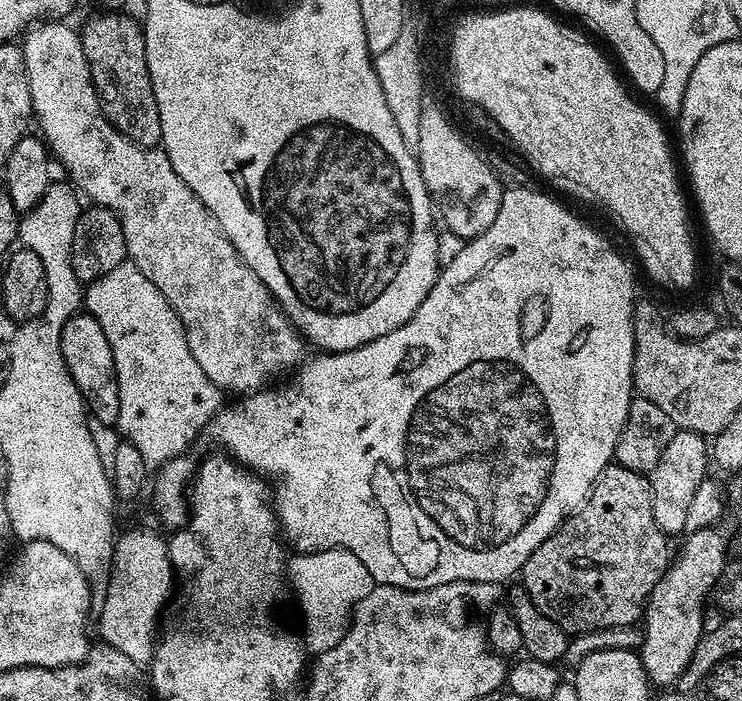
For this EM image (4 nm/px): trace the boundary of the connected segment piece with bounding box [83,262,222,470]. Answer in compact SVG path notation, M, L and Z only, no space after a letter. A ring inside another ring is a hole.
M119 264L110 270L110 274L102 274L102 278L93 280L84 288L83 307L87 315L93 316L98 326L102 326L102 334L106 334L106 342L110 342L114 354L118 382L118 422L115 427L127 443L137 447L142 462L146 462L149 469L158 470L169 458L187 453L192 439L212 423L212 417L222 407L222 390L202 374L202 366L198 366L194 354L190 354L178 314L170 302L166 302L162 290L158 290L136 264Z

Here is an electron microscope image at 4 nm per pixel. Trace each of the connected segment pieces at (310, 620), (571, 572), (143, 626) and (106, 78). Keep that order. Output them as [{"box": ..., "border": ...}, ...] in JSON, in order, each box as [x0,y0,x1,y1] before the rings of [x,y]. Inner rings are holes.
[{"box":[286,548,374,654],"border":[[[331,548],[321,552],[296,554],[286,564],[286,584],[292,587],[300,603],[300,616],[304,619],[302,639],[309,653],[319,654],[334,650],[338,642],[348,633],[352,622],[352,609],[374,586],[370,570],[362,566],[358,554],[350,554],[345,548]]]},{"box":[522,462,670,637],"border":[[[613,462],[602,470],[592,493],[578,511],[530,554],[522,569],[522,585],[534,607],[556,622],[569,637],[603,628],[627,628],[643,617],[649,594],[664,577],[670,563],[668,544],[669,537],[658,530],[658,522],[654,522],[651,479],[645,473]]]},{"box":[99,528,174,664],"border":[[[128,528],[115,537],[112,549],[112,576],[108,579],[106,602],[99,605],[100,637],[114,650],[122,650],[135,664],[152,663],[158,643],[156,619],[172,596],[174,569],[168,559],[168,545],[152,528]]]},{"box":[79,14,162,148],"border":[[[100,14],[93,20],[88,20],[84,28],[79,29],[82,50],[86,50],[86,58],[90,66],[92,84],[100,99],[100,109],[104,117],[115,126],[124,136],[131,138],[134,143],[144,148],[154,148],[160,144],[162,122],[158,114],[158,102],[154,98],[154,86],[150,78],[150,70],[146,66],[146,50],[144,49],[144,30],[139,23],[136,24],[125,14]]]}]

